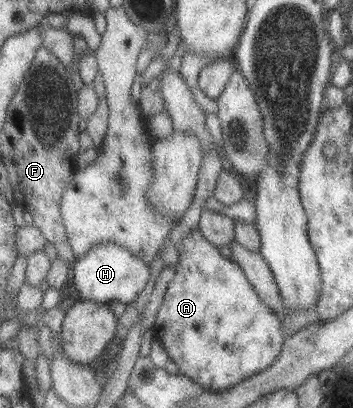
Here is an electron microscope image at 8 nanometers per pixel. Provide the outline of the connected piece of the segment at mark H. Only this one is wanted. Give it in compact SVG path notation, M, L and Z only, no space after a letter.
M112 242L93 245L72 264L72 283L80 299L99 304L108 305L110 301L130 304L146 285L148 276L149 266L145 262Z

